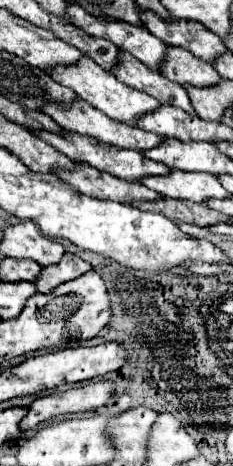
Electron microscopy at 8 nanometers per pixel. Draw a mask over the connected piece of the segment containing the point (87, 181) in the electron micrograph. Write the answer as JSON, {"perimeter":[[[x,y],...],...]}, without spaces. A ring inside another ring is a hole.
{"perimeter":[[[78,165],[74,171],[58,171],[62,181],[78,189],[88,197],[96,197],[102,201],[116,203],[132,203],[132,201],[156,201],[160,195],[142,183],[128,183],[110,173],[100,173],[90,165]]]}

